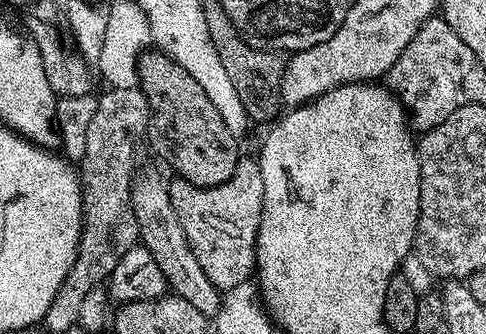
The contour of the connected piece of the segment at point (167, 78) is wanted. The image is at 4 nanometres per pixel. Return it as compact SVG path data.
M157 48L147 49L138 60L137 89L142 90L150 109L145 141L150 141L155 156L163 158L177 177L197 186L219 186L233 176L240 157L236 136L224 128L220 112L204 96L204 88L176 60Z

